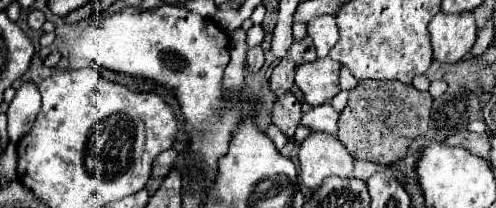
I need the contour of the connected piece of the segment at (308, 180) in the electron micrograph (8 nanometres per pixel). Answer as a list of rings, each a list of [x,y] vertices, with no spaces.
[[[311,132],[299,148],[303,184],[311,190],[321,186],[327,176],[351,176],[353,156],[341,146],[337,136]]]

